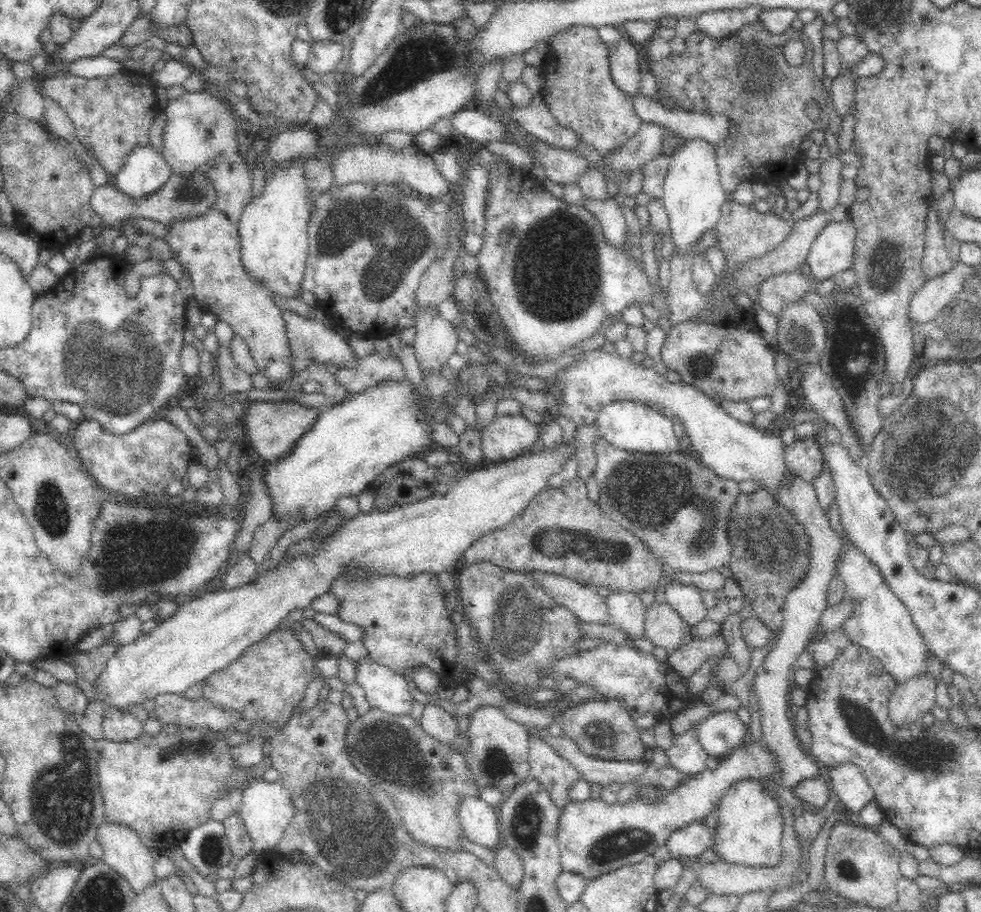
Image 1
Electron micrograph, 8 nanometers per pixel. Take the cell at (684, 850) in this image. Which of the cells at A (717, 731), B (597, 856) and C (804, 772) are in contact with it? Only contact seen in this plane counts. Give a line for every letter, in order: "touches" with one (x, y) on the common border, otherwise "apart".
A: apart
B: touches (679, 827)
C: apart

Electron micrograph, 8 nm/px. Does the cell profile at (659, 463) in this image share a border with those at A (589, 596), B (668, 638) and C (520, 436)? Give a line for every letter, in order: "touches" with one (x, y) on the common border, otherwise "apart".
A: apart
B: apart
C: apart

